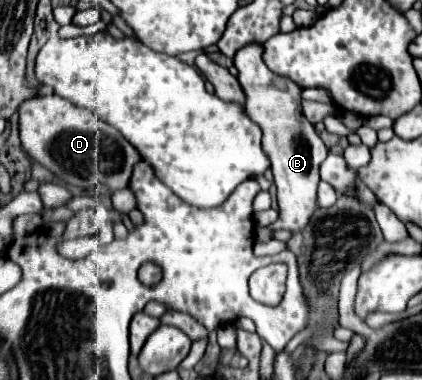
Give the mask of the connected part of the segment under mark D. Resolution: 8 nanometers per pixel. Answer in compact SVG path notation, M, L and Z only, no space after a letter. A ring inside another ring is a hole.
M56 94L24 100L18 106L18 128L22 148L36 162L60 180L86 190L96 184L106 184L112 190L128 186L132 168L140 160L138 150L114 126Z

